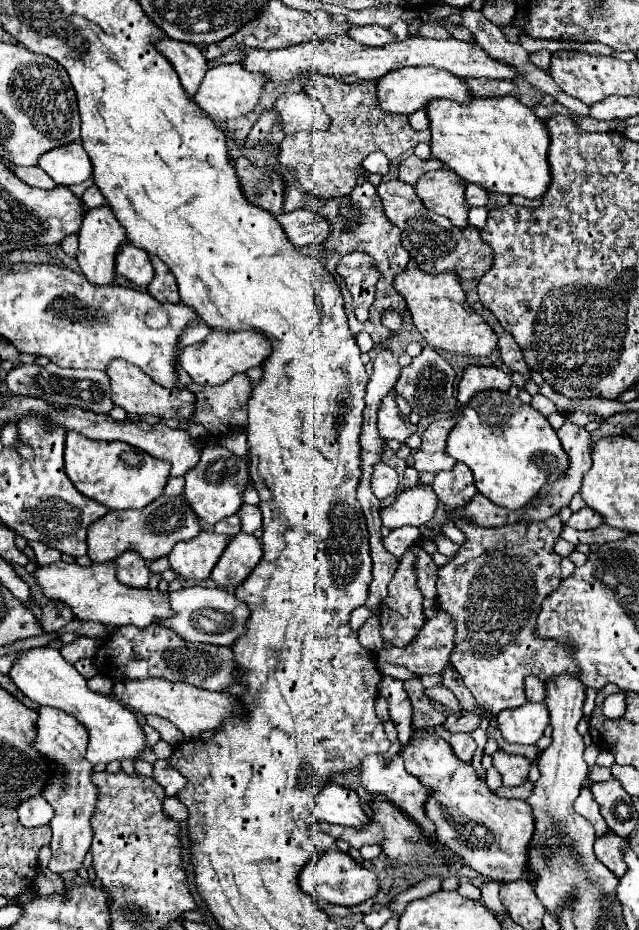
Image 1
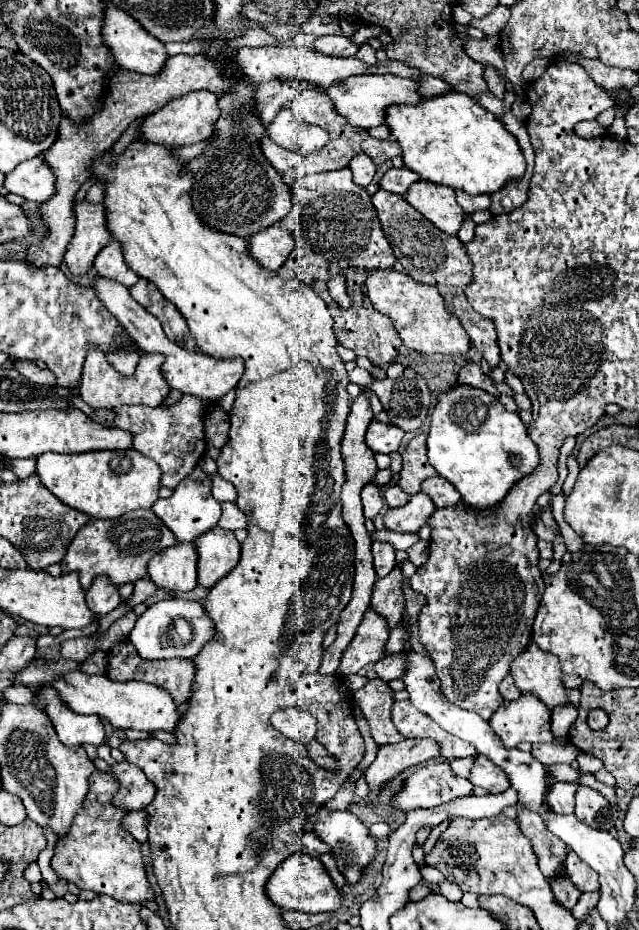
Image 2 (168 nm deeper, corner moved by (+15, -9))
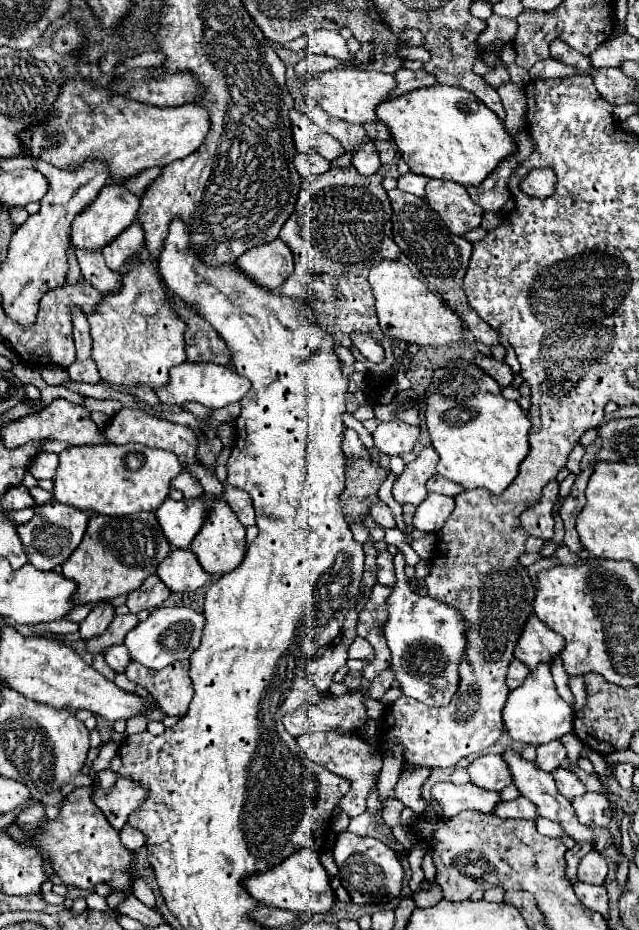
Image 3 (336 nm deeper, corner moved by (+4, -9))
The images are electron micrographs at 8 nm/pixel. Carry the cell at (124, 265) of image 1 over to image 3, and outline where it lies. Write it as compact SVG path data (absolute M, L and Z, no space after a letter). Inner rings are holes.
M130 225L128 229L124 229L124 233L120 233L120 237L116 237L116 241L112 241L112 245L102 249L102 255L106 259L106 265L112 271L122 271L128 267L128 259L132 255L136 255L144 245L144 231L142 227Z

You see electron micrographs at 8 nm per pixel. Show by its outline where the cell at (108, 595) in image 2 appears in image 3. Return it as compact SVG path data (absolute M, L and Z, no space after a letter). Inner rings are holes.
M98 603L90 611L90 615L80 623L80 637L84 641L92 637L100 637L108 629L112 619L114 619L114 607L110 607L108 603Z

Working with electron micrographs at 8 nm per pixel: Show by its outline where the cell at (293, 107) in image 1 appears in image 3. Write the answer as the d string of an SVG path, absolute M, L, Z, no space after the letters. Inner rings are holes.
M292 109L290 121L292 121L294 143L300 153L314 153L316 151L328 161L334 161L344 155L344 147L340 145L340 141L336 141L330 133L322 131L306 113Z

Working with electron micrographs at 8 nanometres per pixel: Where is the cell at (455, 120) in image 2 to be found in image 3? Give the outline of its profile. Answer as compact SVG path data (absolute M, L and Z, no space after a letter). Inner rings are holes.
M432 85L388 99L376 107L378 119L390 129L402 159L412 173L448 179L464 187L480 185L496 165L514 151L504 123L482 101L458 87Z

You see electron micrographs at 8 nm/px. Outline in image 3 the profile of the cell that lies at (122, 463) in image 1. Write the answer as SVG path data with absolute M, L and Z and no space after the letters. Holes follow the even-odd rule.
M140 443L68 447L60 453L60 467L54 477L54 495L60 503L110 517L156 511L170 491L170 479L180 471L182 465L172 453Z

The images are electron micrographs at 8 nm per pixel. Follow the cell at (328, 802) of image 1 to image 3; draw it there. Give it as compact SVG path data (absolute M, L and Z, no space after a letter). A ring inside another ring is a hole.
M342 833L338 835L338 841L334 845L334 861L340 869L342 885L350 893L352 901L358 905L384 905L390 903L392 899L400 897L402 891L402 879L404 879L404 869L396 857L396 853L384 845L378 839L372 837L356 837L352 833Z

